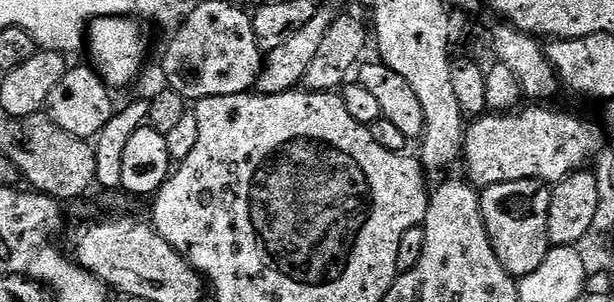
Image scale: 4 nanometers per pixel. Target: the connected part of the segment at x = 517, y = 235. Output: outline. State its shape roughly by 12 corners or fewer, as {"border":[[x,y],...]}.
{"border":[[502,182],[480,192],[498,262],[533,274],[550,249],[552,188]]}

